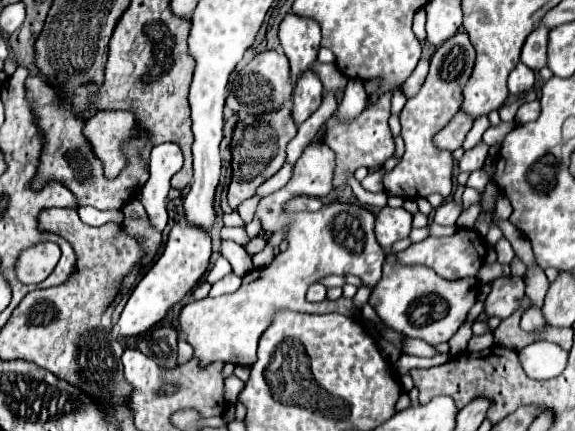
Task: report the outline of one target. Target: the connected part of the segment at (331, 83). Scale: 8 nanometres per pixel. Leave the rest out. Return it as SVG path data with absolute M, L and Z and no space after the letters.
M314 64L312 70L320 76L324 90L332 90L334 94L346 86L346 78L336 70L334 64Z

